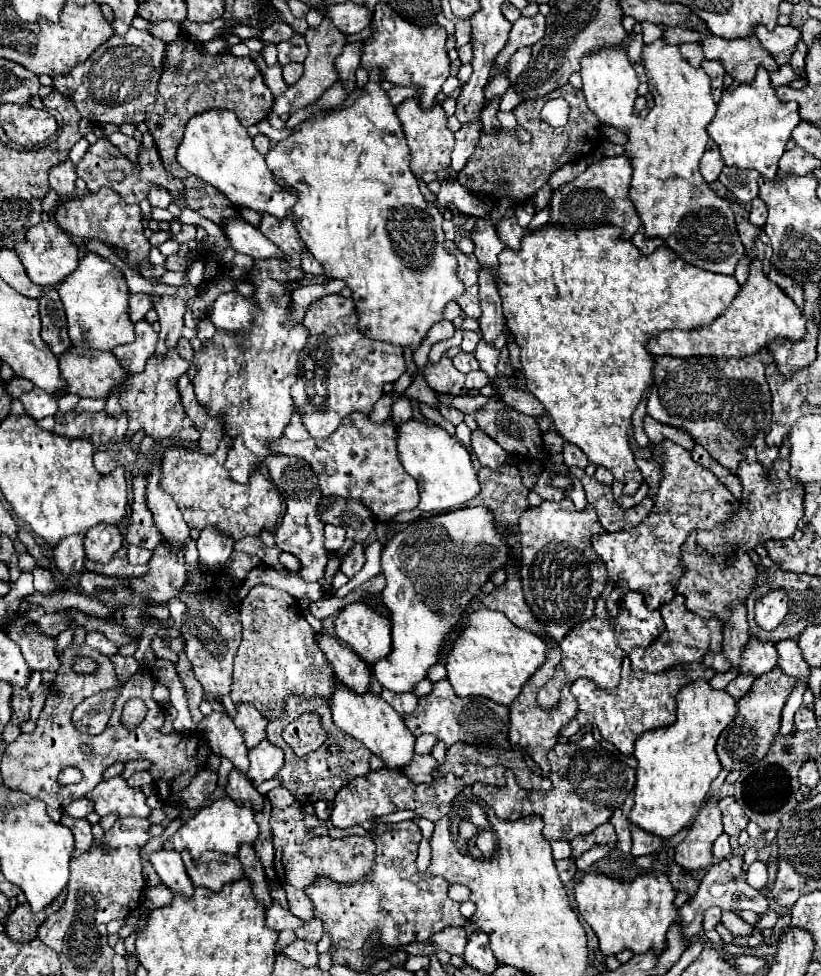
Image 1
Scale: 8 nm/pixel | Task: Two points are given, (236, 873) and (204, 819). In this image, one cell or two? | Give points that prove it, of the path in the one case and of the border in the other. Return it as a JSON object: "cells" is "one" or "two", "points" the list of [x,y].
{"cells":"two","points":[[180,852],[184,849],[189,850],[193,860],[199,860],[205,852],[220,852],[229,856],[237,856]]}

